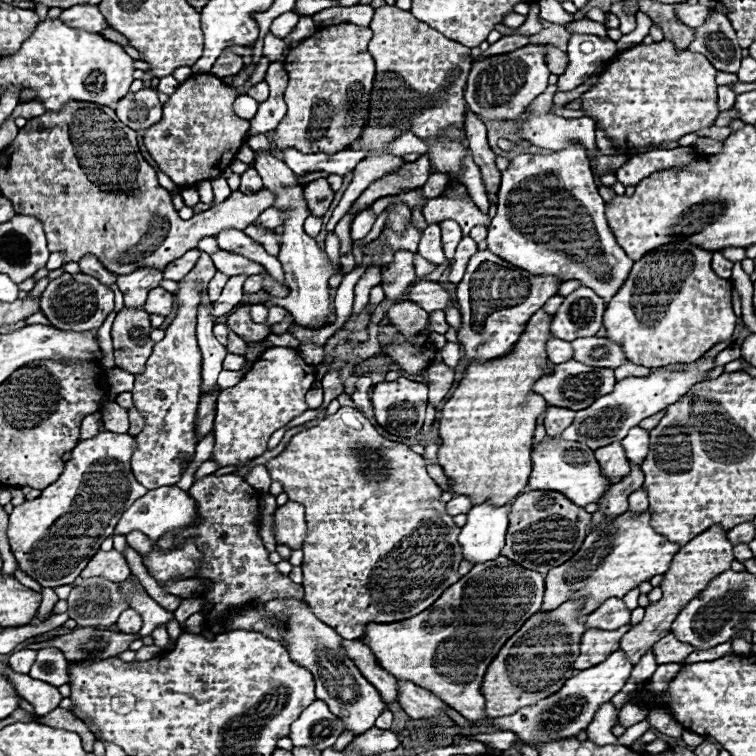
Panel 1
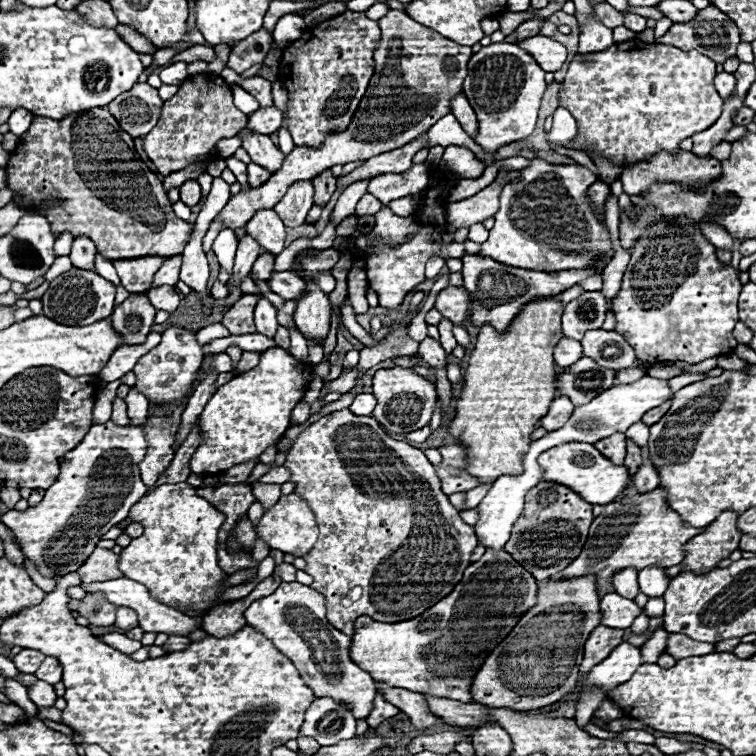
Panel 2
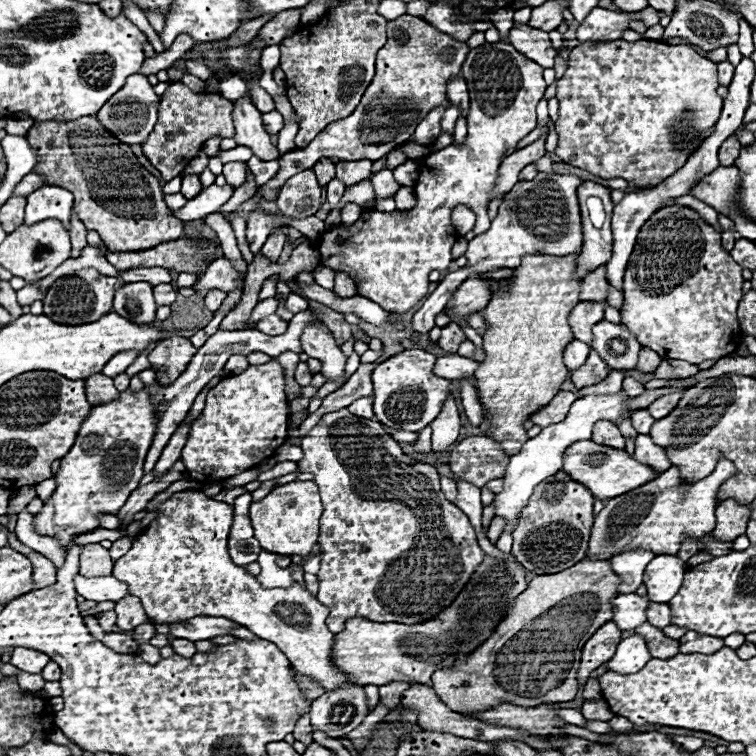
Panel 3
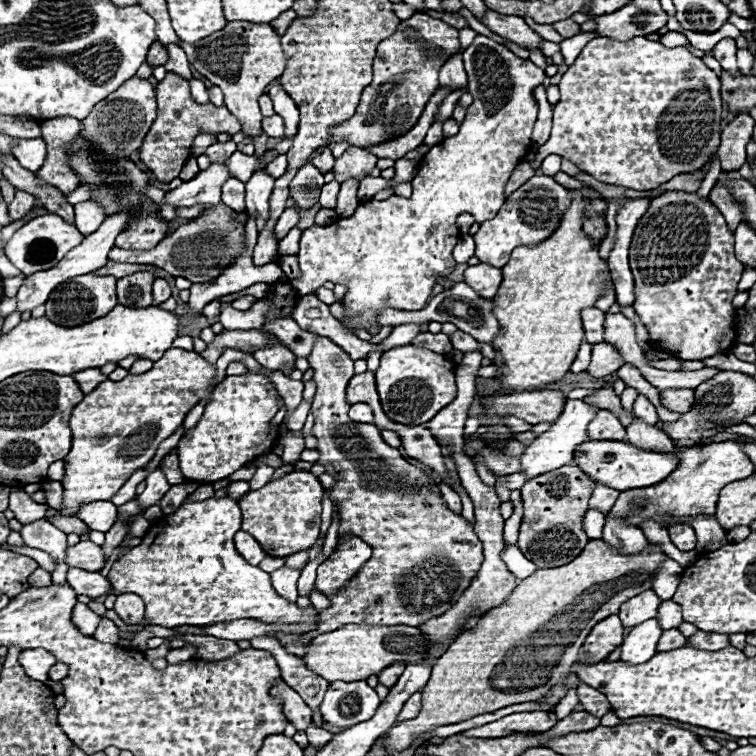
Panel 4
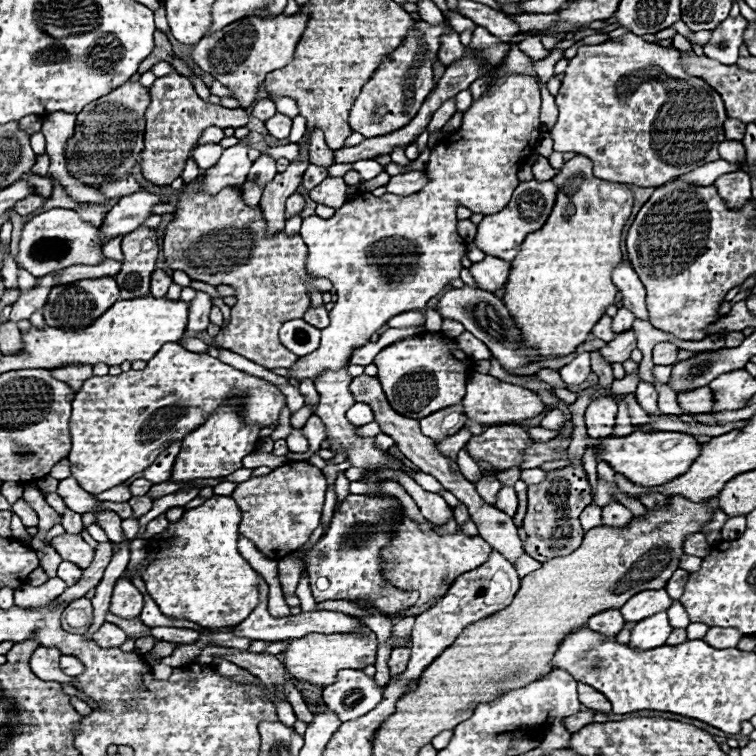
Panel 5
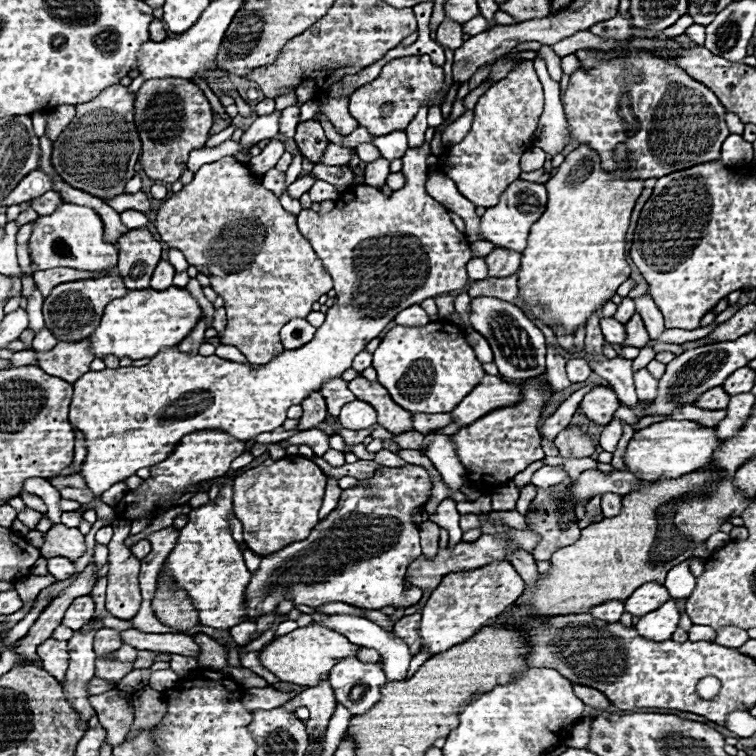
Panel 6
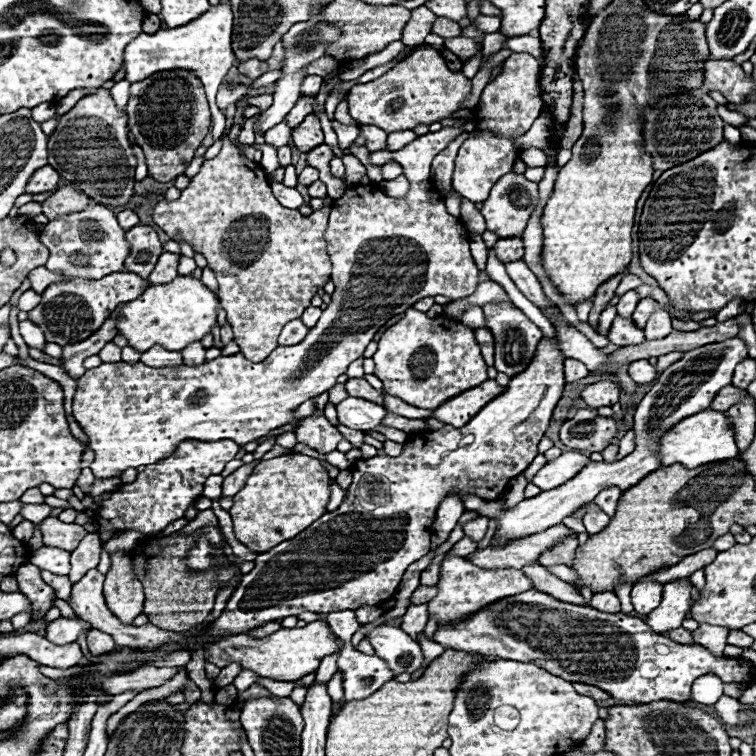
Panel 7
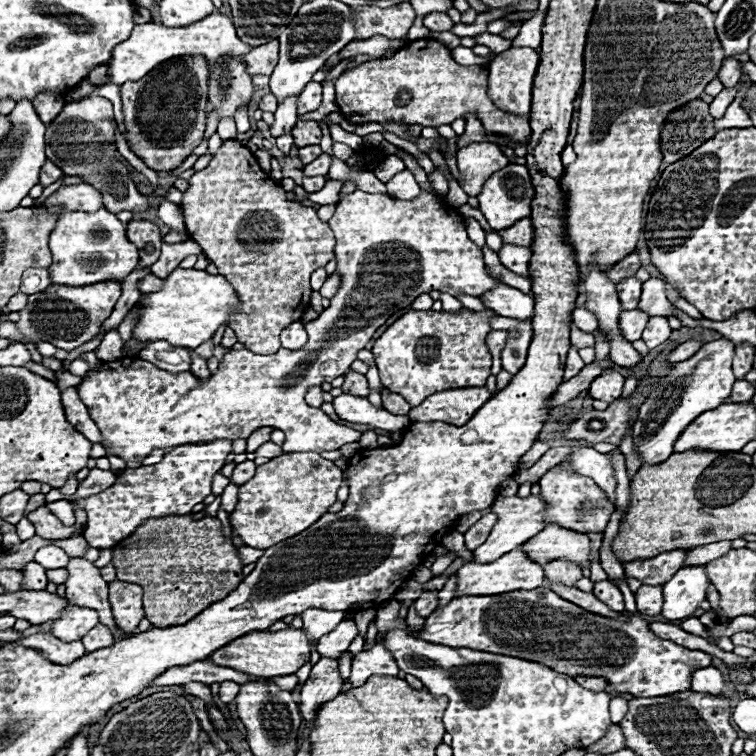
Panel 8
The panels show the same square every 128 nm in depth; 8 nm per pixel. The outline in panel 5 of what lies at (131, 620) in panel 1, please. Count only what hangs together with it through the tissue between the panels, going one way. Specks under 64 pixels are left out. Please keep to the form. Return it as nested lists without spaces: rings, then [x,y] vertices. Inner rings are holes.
[[[120,578],[114,586],[114,592],[112,592],[110,612],[120,618],[132,620],[132,618],[140,616],[142,606],[144,606],[144,596],[134,588],[134,584],[130,580]]]

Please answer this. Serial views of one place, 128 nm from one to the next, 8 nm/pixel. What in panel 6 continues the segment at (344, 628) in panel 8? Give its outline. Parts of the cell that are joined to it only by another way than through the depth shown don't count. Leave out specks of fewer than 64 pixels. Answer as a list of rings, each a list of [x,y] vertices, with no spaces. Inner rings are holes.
[[[322,680],[314,688],[306,688],[304,692],[300,692],[298,696],[294,696],[292,700],[284,704],[288,712],[294,712],[294,706],[306,706],[310,710],[310,720],[306,722],[308,736],[314,736],[318,738],[318,742],[322,742],[328,720],[332,718],[334,708],[336,708],[336,700],[334,700],[328,680]]]

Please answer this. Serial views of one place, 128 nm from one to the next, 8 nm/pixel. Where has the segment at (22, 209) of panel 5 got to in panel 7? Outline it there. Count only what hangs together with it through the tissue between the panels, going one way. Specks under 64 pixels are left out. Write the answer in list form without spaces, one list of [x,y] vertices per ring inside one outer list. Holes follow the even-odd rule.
[[[68,184],[64,188],[58,188],[52,196],[48,196],[42,202],[42,212],[48,218],[58,218],[74,210],[84,210],[88,204],[90,204],[90,198],[84,192],[76,190],[72,184]]]

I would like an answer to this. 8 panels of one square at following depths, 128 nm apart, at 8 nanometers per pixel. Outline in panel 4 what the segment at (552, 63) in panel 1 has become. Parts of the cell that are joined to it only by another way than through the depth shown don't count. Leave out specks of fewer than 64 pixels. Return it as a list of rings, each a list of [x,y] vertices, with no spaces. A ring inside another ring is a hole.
[[[486,10],[486,16],[482,20],[494,34],[516,42],[520,48],[526,50],[540,50],[542,52],[542,36],[536,34],[520,16],[506,16],[498,14],[494,10]]]

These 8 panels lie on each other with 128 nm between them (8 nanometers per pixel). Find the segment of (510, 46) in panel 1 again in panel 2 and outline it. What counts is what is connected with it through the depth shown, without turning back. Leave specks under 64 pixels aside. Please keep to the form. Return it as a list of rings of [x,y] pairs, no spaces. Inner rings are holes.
[[[528,20],[524,24],[518,26],[518,32],[516,32],[516,42],[522,42],[522,38],[530,38],[534,34],[538,34],[538,28],[544,20]]]

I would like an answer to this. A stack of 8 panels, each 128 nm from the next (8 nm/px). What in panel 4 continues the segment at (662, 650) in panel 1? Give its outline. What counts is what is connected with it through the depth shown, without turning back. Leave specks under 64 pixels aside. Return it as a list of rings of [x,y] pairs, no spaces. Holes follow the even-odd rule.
[[[698,630],[688,638],[688,646],[702,646],[702,650],[722,650],[728,646],[728,634],[704,634]]]

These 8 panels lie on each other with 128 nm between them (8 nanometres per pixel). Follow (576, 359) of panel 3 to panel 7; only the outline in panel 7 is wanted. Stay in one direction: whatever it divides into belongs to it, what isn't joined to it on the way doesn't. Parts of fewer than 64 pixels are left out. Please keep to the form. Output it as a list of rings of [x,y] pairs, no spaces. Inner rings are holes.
[[[566,358],[564,360],[564,374],[566,374],[566,382],[576,382],[580,378],[586,378],[590,372],[582,362],[578,362],[574,358]]]

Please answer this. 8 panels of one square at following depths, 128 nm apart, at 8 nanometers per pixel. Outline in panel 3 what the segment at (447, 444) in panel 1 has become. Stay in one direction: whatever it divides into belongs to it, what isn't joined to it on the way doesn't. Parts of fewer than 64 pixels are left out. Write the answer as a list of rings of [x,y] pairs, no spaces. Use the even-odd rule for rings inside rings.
[[[528,254],[528,256],[524,256],[524,258],[522,258],[522,264],[520,264],[518,268],[514,268],[514,280],[508,284],[510,294],[498,294],[498,296],[494,296],[492,302],[482,310],[482,316],[486,318],[486,324],[488,324],[486,334],[482,334],[482,340],[484,340],[482,350],[484,350],[484,356],[486,356],[486,358],[480,362],[480,366],[478,366],[476,372],[474,372],[474,378],[476,378],[476,392],[478,392],[480,404],[484,406],[484,418],[490,420],[488,438],[494,438],[494,440],[502,446],[502,450],[506,450],[506,452],[504,452],[506,456],[518,454],[518,450],[520,450],[520,448],[524,446],[524,442],[528,440],[524,422],[530,418],[530,415],[546,406],[554,396],[558,394],[562,382],[564,382],[566,376],[568,376],[568,370],[566,370],[566,366],[564,366],[564,362],[562,362],[562,352],[564,352],[566,344],[574,340],[572,330],[570,330],[570,326],[568,326],[568,314],[570,314],[570,310],[580,302],[580,300],[578,300],[578,294],[580,294],[580,284],[582,284],[582,280],[574,278],[576,258],[578,258],[578,254],[574,254],[574,256],[564,256],[564,258],[562,258],[562,256],[546,256],[546,254]]]

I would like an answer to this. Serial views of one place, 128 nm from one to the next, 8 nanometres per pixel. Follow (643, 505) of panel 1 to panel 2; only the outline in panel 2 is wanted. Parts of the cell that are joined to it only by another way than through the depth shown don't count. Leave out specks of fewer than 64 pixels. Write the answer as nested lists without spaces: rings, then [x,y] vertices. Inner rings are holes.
[[[642,448],[642,458],[644,458],[644,464],[640,466],[640,470],[636,472],[636,478],[634,478],[634,488],[638,494],[646,494],[646,492],[654,490],[660,482],[658,470],[648,460],[648,448]]]

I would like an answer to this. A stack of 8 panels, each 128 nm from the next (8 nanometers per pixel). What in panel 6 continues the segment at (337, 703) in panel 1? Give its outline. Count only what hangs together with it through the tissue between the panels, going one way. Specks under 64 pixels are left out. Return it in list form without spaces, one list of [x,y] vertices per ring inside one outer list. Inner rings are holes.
[[[226,484],[220,490],[216,500],[210,500],[208,504],[194,508],[188,514],[186,526],[180,530],[174,550],[164,560],[166,578],[174,578],[174,582],[178,582],[178,586],[182,586],[182,590],[186,590],[186,594],[190,594],[190,600],[194,602],[194,606],[198,606],[200,624],[210,626],[210,628],[220,628],[220,630],[230,630],[232,626],[246,622],[246,586],[250,584],[250,578],[252,578],[252,574],[248,572],[248,568],[244,564],[242,550],[238,548],[238,544],[230,532],[230,516],[234,516],[232,494],[234,494],[232,484]]]

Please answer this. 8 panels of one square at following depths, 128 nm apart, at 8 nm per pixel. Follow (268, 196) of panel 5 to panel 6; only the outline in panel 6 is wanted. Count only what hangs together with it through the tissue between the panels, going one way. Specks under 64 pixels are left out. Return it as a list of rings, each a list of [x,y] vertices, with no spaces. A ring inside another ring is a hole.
[[[272,168],[270,172],[264,174],[262,184],[266,186],[266,190],[274,192],[276,196],[282,196],[284,190],[286,190],[286,174],[280,172],[280,170],[274,170],[274,168]]]

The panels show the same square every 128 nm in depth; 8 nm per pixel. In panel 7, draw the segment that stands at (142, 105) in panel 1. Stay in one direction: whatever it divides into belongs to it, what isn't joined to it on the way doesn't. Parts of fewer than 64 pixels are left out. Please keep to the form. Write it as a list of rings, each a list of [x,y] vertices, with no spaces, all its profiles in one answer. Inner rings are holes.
[[[96,90],[84,96],[70,112],[60,116],[54,134],[48,138],[48,164],[58,174],[86,192],[100,204],[118,208],[134,196],[136,158],[130,148],[128,116],[116,106],[110,90]]]

